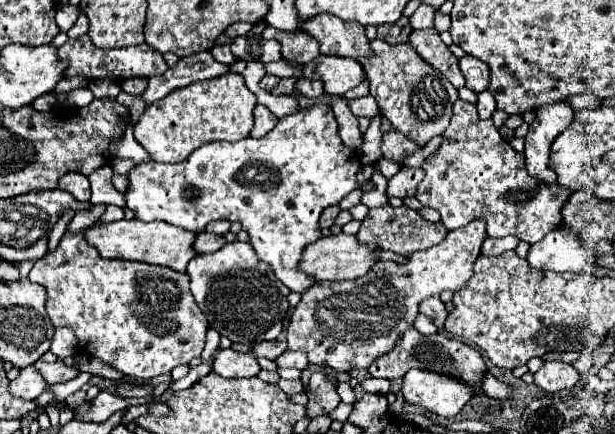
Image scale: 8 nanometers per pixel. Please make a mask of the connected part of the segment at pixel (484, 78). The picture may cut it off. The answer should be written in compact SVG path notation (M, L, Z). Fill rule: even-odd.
M464 55L460 59L460 69L462 69L462 75L466 77L466 87L472 89L474 93L482 93L488 89L488 83L490 83L490 69L486 63L478 61L476 57L470 57L470 55Z

